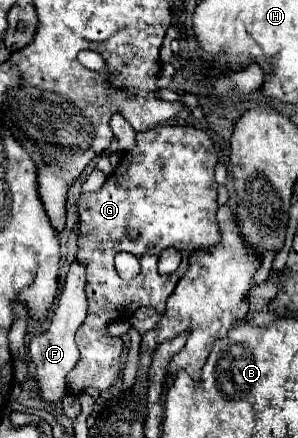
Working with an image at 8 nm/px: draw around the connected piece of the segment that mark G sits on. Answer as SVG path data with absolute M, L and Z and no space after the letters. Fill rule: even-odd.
M156 126L136 134L136 146L120 158L120 164L106 178L104 186L78 200L80 232L76 260L88 270L88 318L76 332L80 360L66 376L68 394L80 396L90 386L98 390L114 386L122 370L120 354L124 342L118 336L110 336L108 326L114 320L120 320L120 316L132 316L144 306L164 314L166 298L174 292L178 280L188 270L188 256L194 250L206 250L220 242L216 222L216 162L218 154L206 132L192 126ZM126 226L138 228L140 238L130 242L124 236ZM170 246L182 254L182 262L176 272L162 276L158 272L158 256ZM118 252L140 256L142 272L130 282L124 282L116 274L114 256Z

